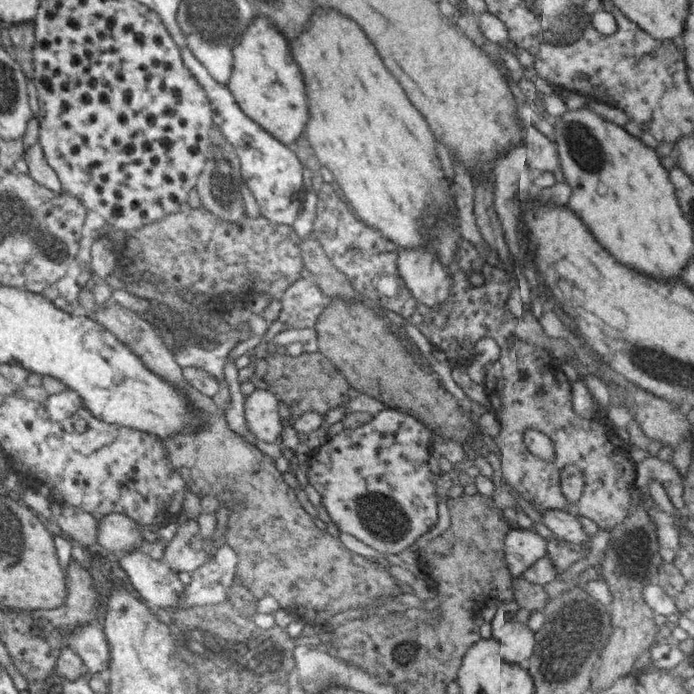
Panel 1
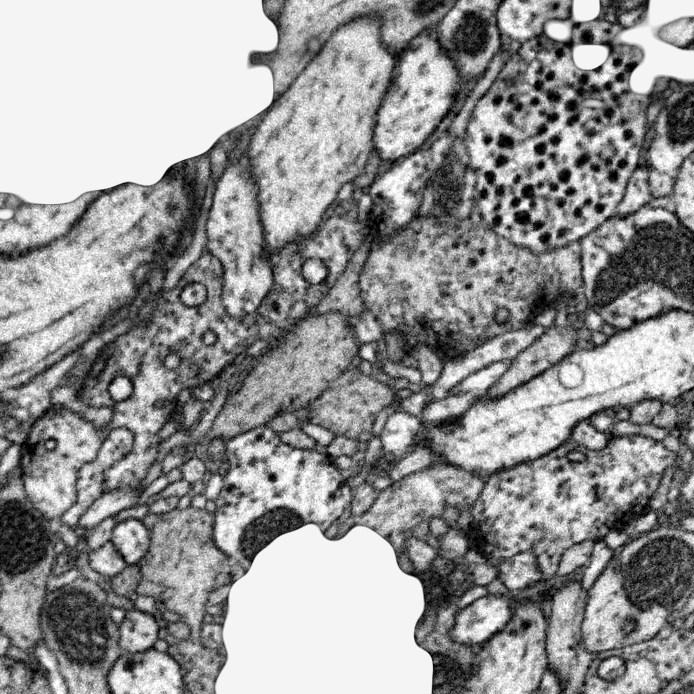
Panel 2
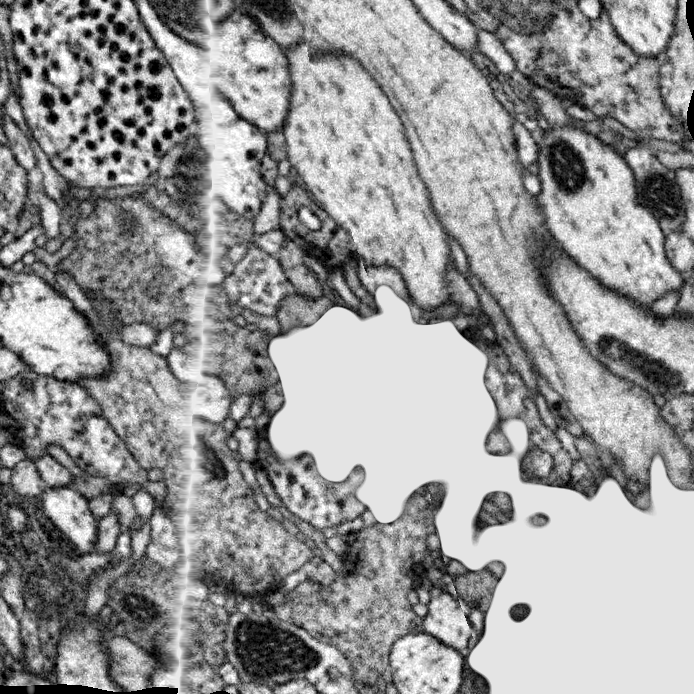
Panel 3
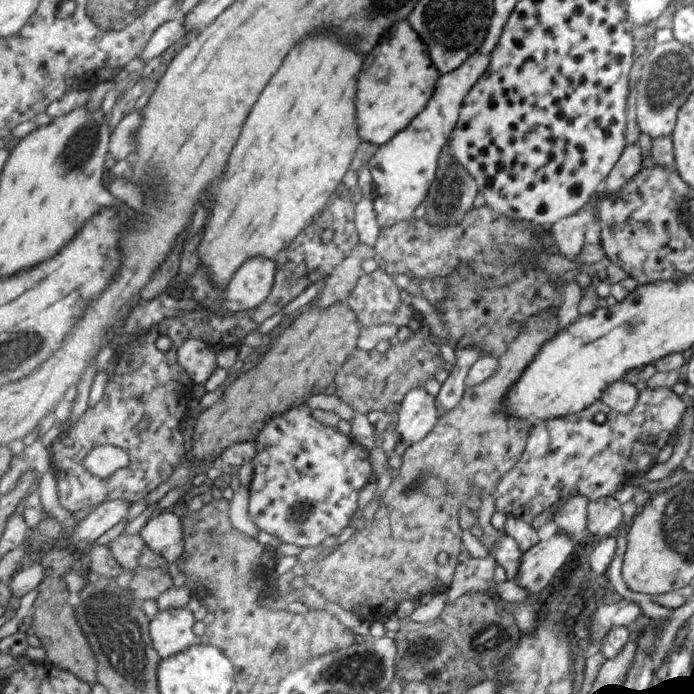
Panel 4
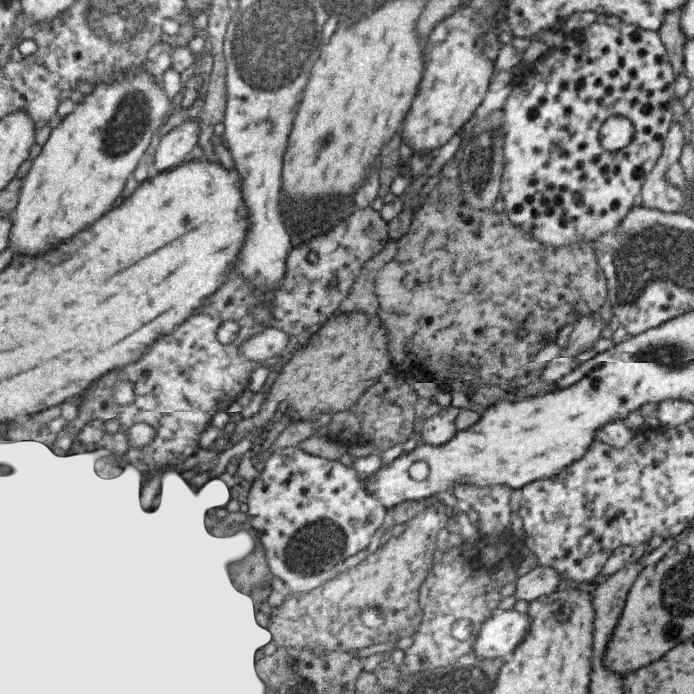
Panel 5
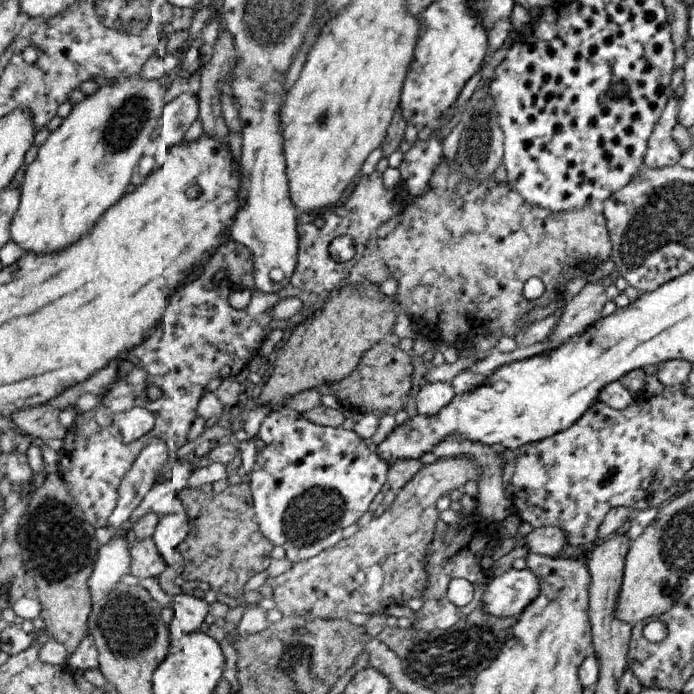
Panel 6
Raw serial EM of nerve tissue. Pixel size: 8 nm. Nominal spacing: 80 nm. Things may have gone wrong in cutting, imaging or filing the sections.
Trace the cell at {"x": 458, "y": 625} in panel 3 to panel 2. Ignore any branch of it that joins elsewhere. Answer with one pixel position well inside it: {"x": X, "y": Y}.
{"x": 139, "y": 632}

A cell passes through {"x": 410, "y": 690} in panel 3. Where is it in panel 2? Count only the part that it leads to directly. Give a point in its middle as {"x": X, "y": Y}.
{"x": 148, "y": 687}

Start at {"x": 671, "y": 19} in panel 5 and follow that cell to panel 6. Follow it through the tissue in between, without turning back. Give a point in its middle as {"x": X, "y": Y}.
{"x": 676, "y": 13}

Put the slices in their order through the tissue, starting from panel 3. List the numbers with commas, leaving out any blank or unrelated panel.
3, 4, 1, 2, 6, 5

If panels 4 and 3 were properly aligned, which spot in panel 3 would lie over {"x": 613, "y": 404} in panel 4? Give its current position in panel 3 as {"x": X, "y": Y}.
{"x": 16, "y": 366}

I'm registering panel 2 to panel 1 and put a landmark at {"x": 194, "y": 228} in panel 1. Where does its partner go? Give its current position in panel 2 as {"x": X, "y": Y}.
{"x": 473, "y": 258}

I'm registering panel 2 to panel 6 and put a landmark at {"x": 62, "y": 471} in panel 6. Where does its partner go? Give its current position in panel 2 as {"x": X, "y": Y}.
{"x": 25, "y": 463}

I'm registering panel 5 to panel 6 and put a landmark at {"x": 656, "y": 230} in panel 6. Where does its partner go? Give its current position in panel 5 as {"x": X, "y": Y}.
{"x": 648, "y": 275}

